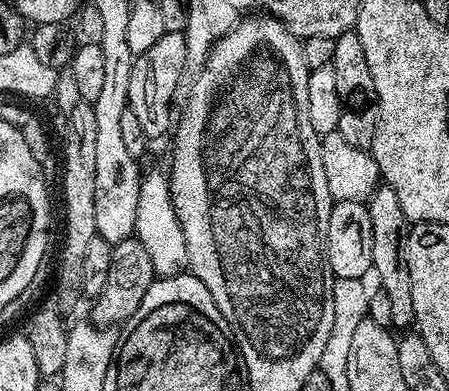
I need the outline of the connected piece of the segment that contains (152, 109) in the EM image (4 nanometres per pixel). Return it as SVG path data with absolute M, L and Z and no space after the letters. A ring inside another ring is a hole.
M165 32L159 42L154 42L143 54L133 57L131 82L127 86L127 98L131 114L139 121L146 141L157 140L171 128L169 103L181 84L181 75L187 72L187 42L184 32Z

